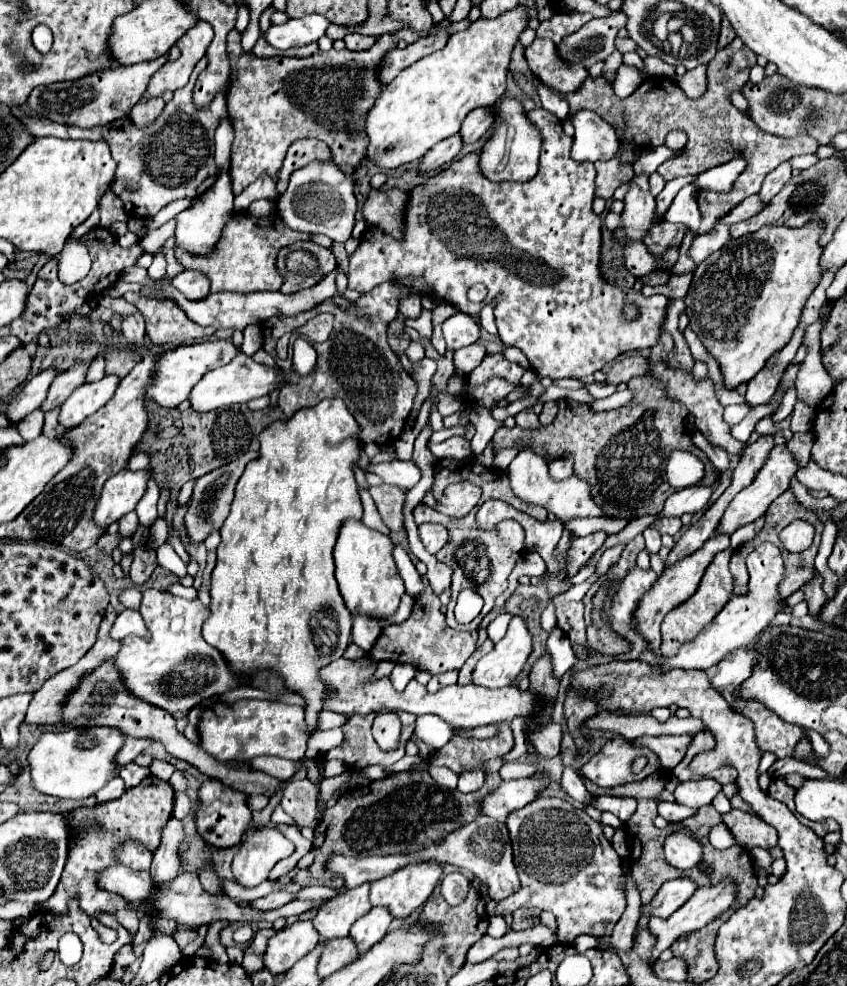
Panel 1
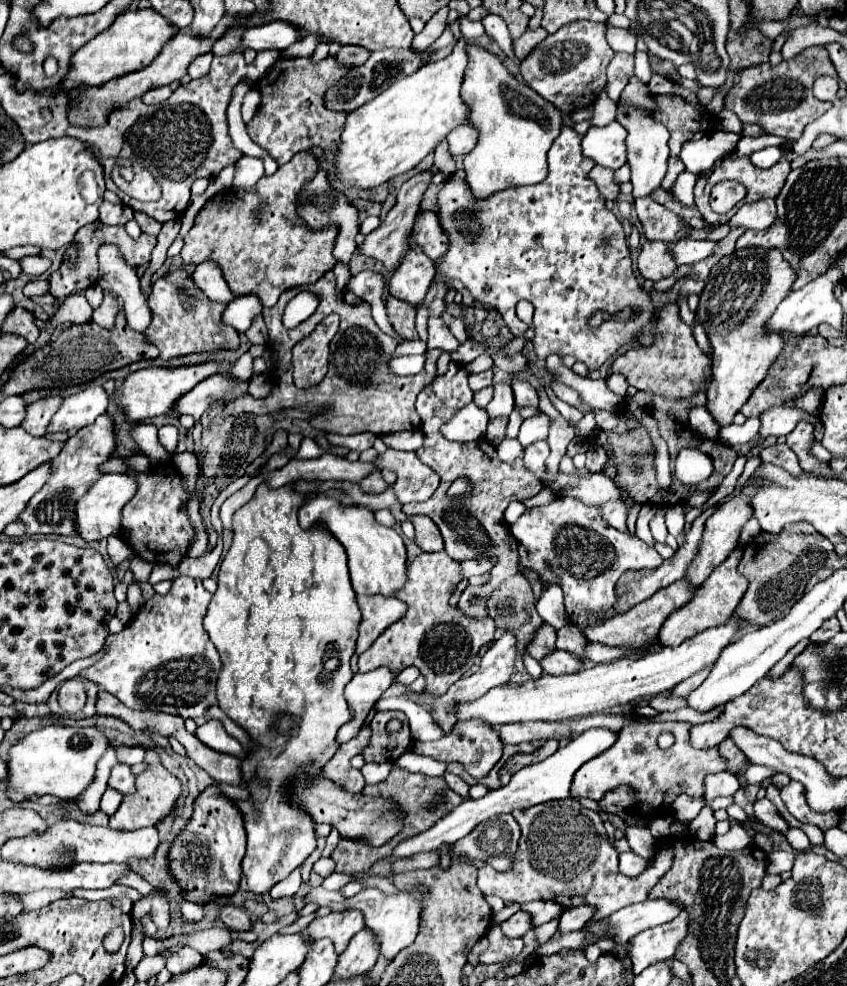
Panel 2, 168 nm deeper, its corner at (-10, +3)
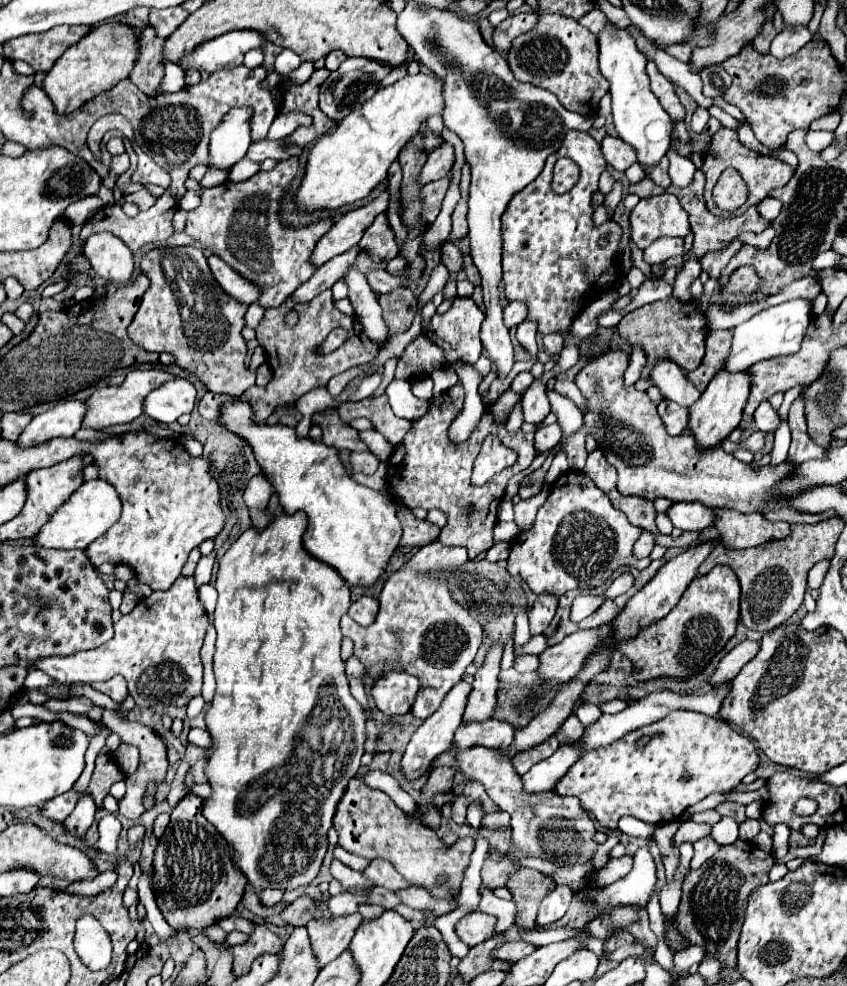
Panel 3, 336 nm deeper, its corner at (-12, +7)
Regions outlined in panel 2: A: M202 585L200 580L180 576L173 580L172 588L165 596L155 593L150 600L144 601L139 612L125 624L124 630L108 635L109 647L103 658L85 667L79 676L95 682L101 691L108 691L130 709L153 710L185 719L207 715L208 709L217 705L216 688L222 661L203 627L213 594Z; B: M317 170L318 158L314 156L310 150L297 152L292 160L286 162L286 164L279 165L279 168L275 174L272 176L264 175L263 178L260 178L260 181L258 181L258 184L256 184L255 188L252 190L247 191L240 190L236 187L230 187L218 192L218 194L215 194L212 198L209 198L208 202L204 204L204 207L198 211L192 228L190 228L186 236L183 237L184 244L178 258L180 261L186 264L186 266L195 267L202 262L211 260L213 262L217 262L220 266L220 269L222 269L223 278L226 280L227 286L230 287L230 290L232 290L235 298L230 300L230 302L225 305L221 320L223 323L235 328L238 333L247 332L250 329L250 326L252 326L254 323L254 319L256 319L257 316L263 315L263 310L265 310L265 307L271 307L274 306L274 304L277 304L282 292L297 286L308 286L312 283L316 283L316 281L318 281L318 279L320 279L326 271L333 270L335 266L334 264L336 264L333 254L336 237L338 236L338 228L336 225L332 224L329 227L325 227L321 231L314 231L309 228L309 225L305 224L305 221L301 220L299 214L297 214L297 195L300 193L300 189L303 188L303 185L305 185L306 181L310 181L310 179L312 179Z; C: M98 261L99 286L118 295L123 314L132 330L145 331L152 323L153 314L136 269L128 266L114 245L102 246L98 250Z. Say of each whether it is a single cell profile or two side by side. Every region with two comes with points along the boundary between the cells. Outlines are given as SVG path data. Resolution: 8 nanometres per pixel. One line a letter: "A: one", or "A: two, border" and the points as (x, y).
A: one
B: two, border (234, 296), (254, 293), (265, 306)
C: one

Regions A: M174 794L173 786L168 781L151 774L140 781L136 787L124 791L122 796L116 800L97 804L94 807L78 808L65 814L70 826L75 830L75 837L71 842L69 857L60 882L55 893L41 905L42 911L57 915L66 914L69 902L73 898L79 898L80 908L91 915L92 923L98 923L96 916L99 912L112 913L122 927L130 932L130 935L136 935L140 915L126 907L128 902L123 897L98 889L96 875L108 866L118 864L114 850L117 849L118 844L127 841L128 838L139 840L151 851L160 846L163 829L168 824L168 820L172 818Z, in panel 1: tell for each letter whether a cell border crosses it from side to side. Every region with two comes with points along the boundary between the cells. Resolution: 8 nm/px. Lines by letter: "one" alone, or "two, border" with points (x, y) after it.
A: one

